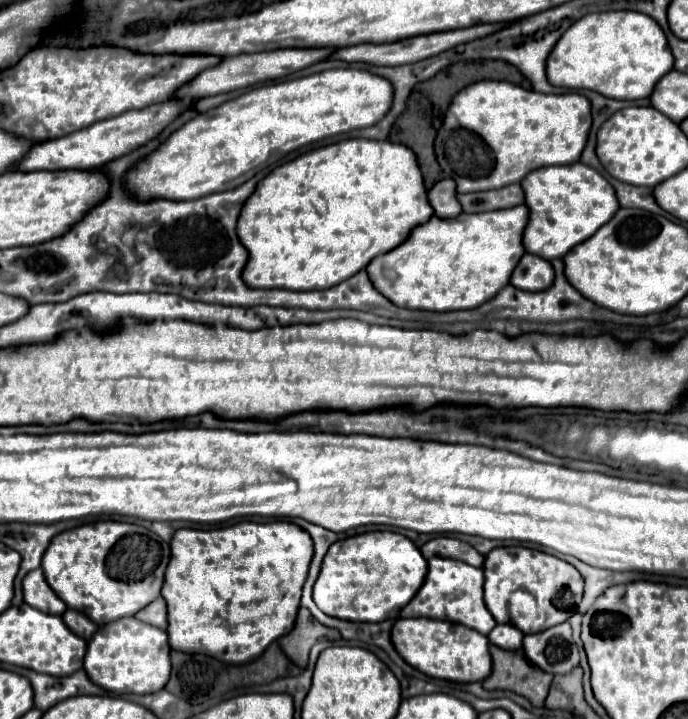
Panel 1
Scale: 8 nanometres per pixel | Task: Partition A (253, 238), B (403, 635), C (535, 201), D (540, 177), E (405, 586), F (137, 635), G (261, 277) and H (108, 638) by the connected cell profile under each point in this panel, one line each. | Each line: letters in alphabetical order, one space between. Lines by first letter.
A G
B
C D
E
F H

